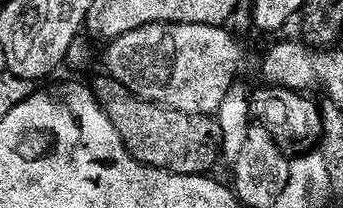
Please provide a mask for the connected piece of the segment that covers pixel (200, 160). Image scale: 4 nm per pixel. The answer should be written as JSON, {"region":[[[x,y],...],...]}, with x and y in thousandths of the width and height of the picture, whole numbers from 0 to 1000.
{"region":[[[315,365],[265,394],[271,457],[294,529],[335,596],[335,635],[359,673],[370,731],[420,798],[484,817],[501,837],[595,837],[644,760],[644,625],[606,548],[548,548],[496,510],[431,490],[394,442],[359,423],[347,385]]]}

